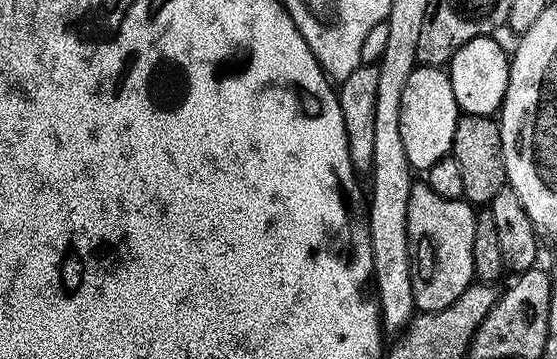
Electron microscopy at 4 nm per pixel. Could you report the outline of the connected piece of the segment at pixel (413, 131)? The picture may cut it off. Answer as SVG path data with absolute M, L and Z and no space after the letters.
M416 65L415 71L411 73L409 80L405 84L405 92L401 96L401 140L405 143L405 156L409 156L409 164L411 165L412 171L426 172L430 166L437 164L437 160L441 160L450 155L451 145L453 144L453 132L457 128L460 117L461 111L457 104L457 100L454 99L453 84L448 78L448 71L438 66Z

